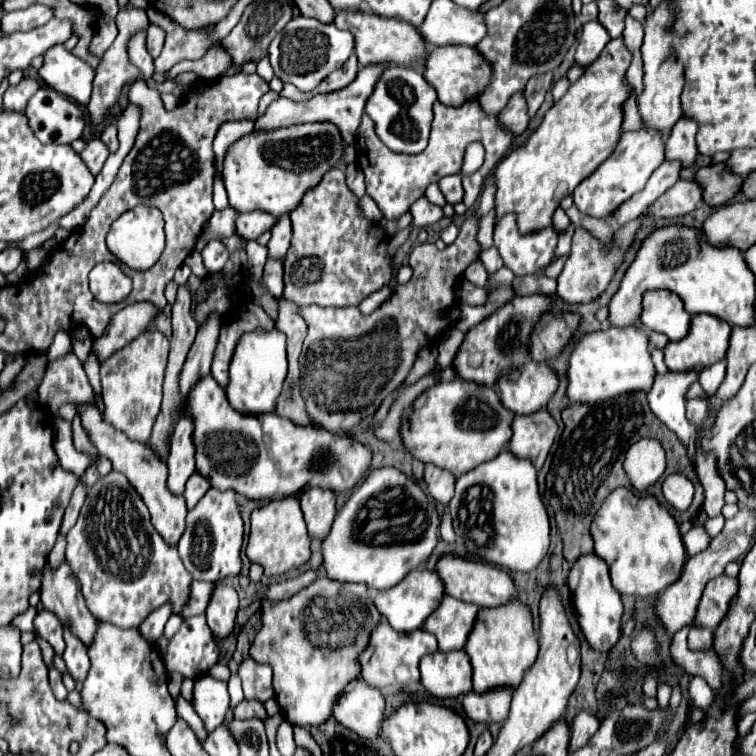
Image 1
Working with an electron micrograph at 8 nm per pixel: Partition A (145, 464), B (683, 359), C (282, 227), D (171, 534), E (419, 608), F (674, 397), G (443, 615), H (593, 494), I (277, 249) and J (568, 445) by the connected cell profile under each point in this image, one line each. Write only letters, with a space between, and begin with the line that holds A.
A D
B
C I
E
F
G
H J

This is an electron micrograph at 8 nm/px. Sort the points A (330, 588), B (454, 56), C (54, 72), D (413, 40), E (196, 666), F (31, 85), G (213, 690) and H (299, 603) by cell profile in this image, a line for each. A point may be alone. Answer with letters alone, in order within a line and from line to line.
A H
B
C
D
E
F
G

